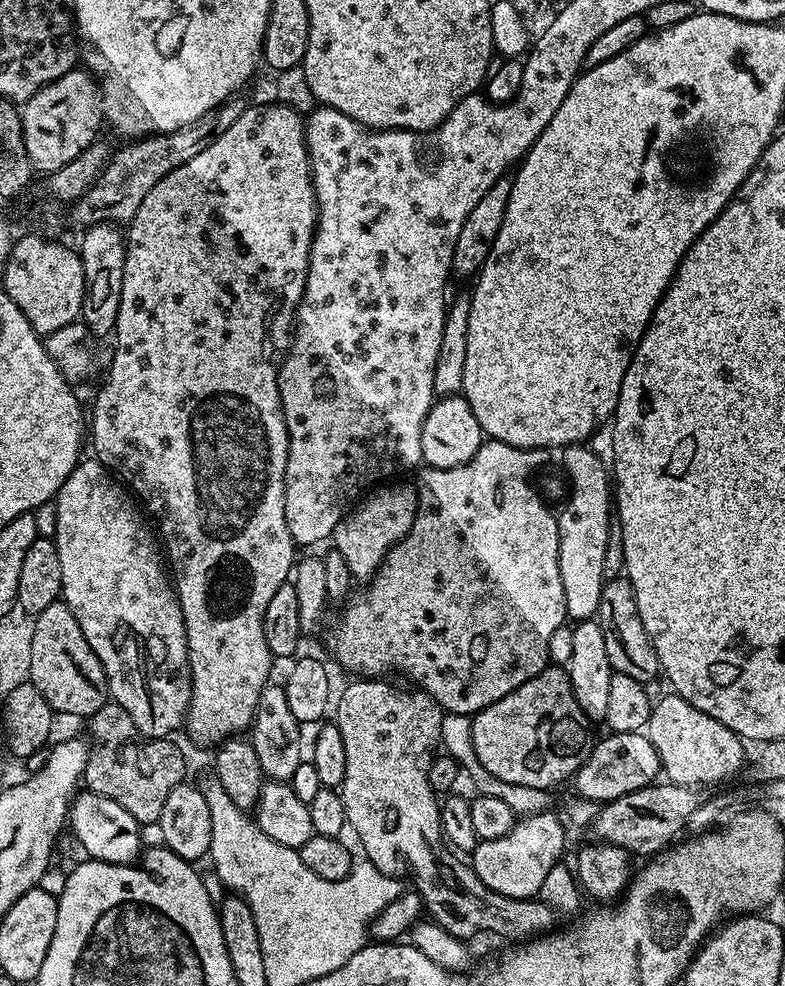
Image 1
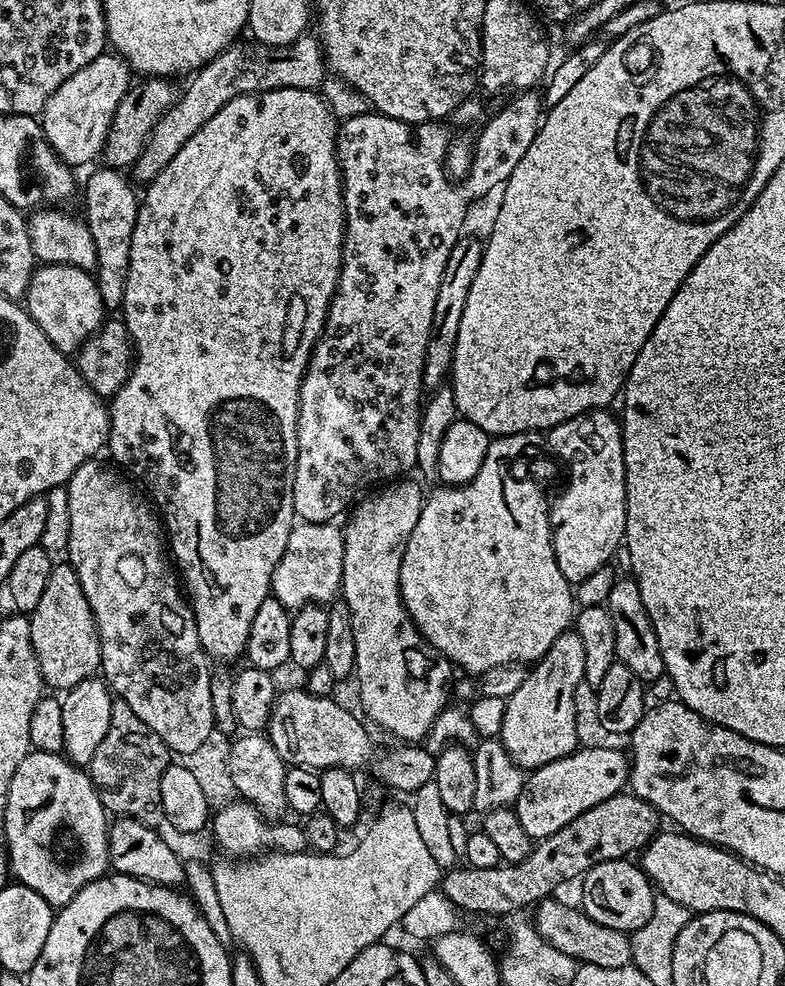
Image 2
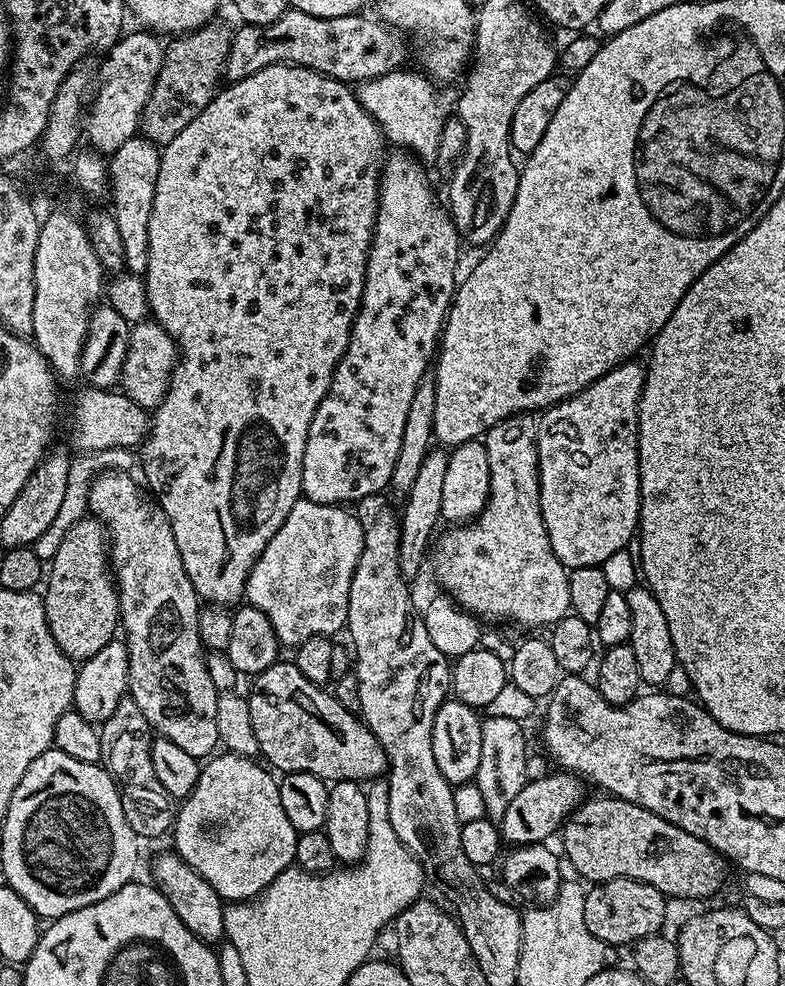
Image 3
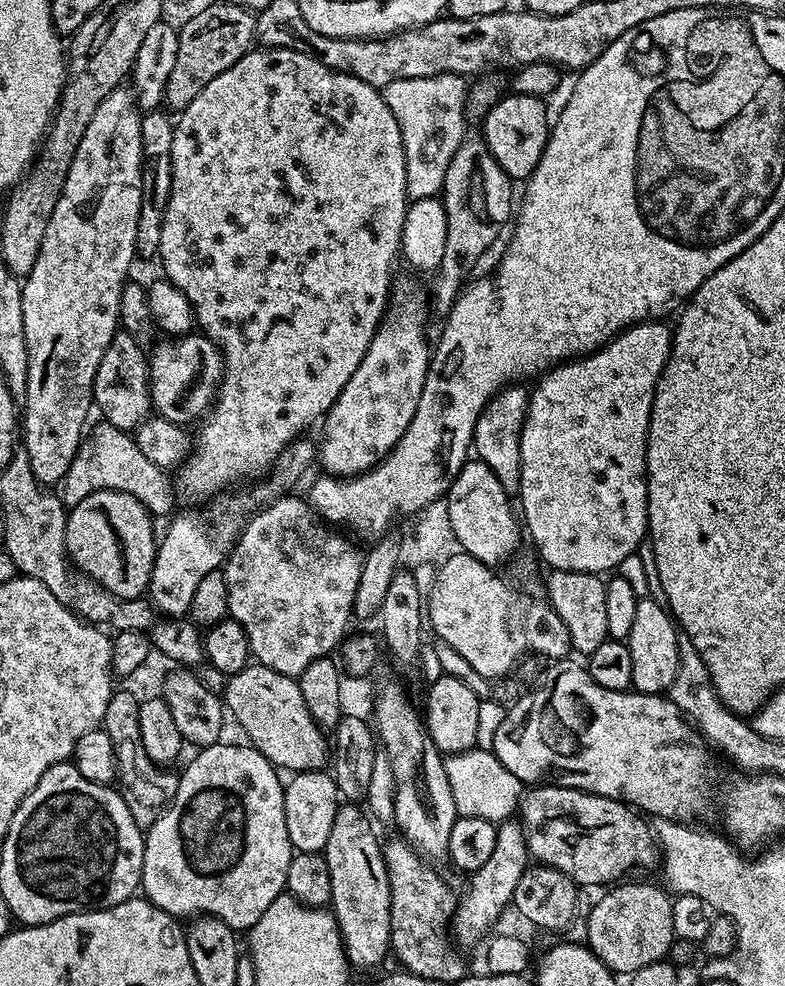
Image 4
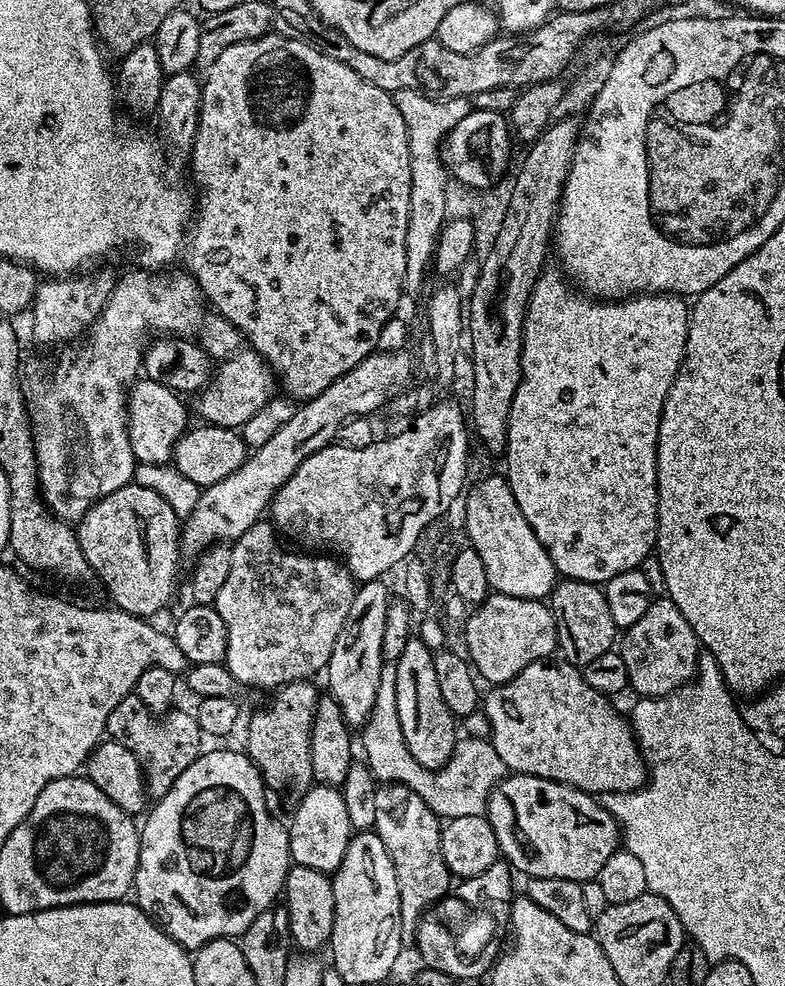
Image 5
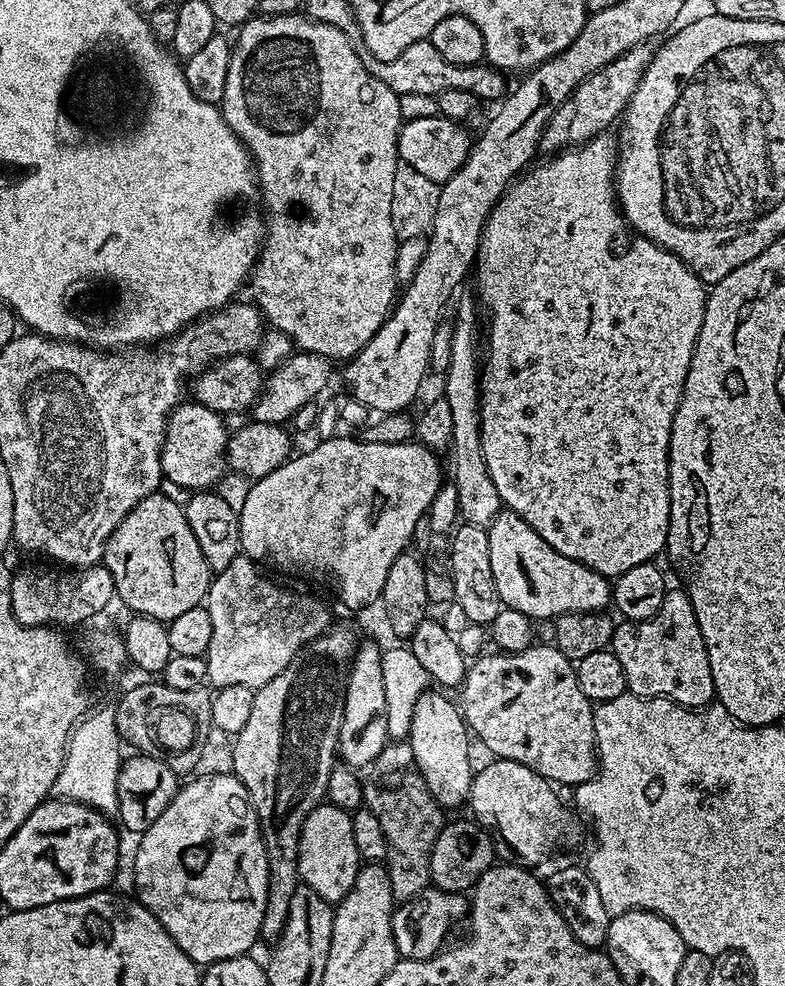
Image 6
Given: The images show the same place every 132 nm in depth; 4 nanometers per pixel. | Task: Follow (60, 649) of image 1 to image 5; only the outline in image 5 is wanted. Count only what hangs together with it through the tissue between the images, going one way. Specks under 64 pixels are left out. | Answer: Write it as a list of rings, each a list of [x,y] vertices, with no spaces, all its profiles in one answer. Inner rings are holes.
[[[135,482],[106,494],[78,522],[76,537],[82,554],[91,566],[95,579],[101,580],[108,587],[108,596],[115,607],[135,616],[152,618],[172,600],[176,592],[176,575],[180,572],[182,553],[180,548],[182,520],[176,516],[165,498],[140,486]]]

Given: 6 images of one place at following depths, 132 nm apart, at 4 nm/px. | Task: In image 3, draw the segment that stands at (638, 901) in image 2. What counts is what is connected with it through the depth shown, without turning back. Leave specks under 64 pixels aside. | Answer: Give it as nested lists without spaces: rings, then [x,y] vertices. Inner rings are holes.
[[[606,880],[596,882],[585,894],[585,922],[589,933],[602,943],[632,946],[637,940],[655,936],[663,925],[666,897],[644,880]]]

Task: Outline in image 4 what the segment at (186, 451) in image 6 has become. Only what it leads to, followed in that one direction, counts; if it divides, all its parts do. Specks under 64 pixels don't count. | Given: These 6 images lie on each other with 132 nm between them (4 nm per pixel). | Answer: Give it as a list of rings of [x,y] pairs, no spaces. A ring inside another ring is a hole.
[[[117,331],[116,337],[106,346],[102,362],[98,362],[98,374],[94,374],[92,399],[95,411],[105,421],[131,433],[153,411],[152,395],[148,389],[148,361],[145,345],[139,344],[129,332]]]

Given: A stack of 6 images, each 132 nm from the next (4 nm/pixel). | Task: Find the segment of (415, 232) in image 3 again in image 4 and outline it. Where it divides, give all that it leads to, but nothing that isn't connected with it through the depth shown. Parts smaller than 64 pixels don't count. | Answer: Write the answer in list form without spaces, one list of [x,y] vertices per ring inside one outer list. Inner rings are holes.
[[[412,280],[395,281],[384,318],[381,320],[358,370],[338,394],[334,406],[323,417],[324,441],[318,444],[318,464],[329,476],[361,476],[379,464],[418,410],[418,398],[426,382],[430,359],[430,340],[424,337],[424,319],[430,313],[426,292]]]

